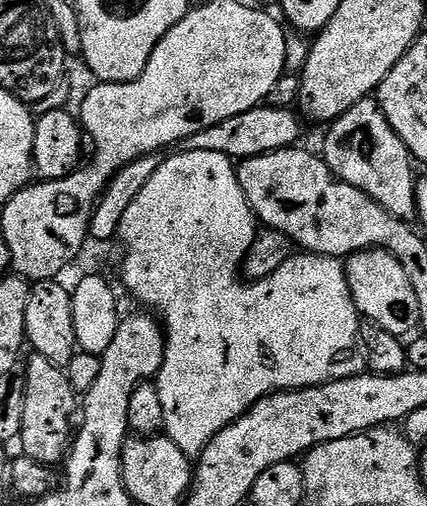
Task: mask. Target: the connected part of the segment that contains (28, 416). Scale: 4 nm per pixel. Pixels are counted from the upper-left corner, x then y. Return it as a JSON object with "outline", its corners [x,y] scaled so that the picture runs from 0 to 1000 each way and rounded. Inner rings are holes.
{"outline":[[[82,700],[68,702],[59,725],[59,808],[52,812],[52,846],[42,877],[56,885],[54,899],[84,909],[94,917],[131,921],[157,903],[162,883],[173,868],[173,830],[169,820],[183,814],[183,779],[164,763],[152,729],[126,723],[126,715],[108,715],[108,708]]]}

